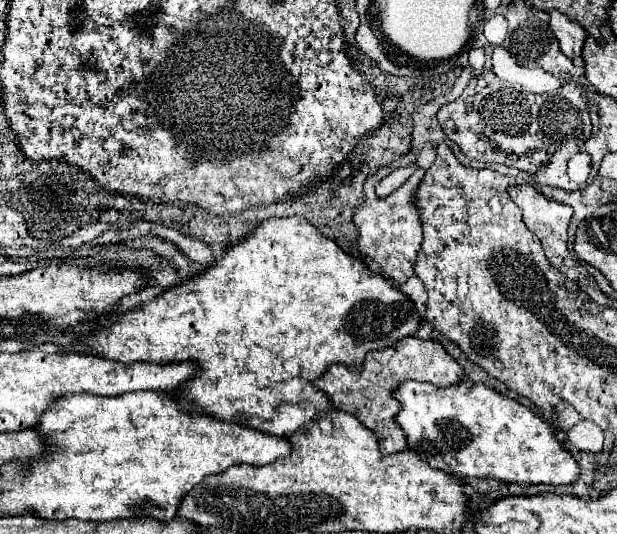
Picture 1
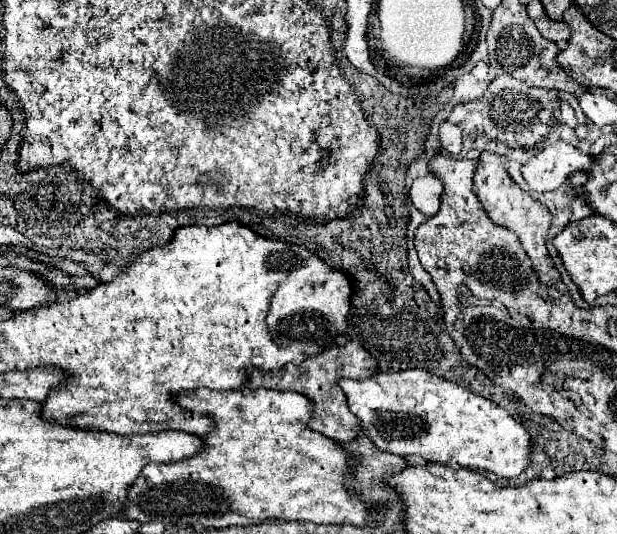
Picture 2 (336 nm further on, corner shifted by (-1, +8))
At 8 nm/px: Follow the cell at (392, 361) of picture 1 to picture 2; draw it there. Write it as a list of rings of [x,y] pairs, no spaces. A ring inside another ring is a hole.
[[[349,341],[345,345],[331,345],[327,351],[313,355],[313,357],[307,357],[301,365],[287,363],[283,369],[267,371],[267,373],[265,371],[251,371],[251,377],[247,379],[245,387],[249,387],[249,389],[267,387],[267,389],[295,391],[295,393],[305,395],[313,403],[313,413],[311,413],[307,427],[333,439],[333,441],[349,443],[361,433],[361,427],[357,427],[357,419],[349,411],[349,407],[345,403],[345,395],[337,387],[337,381],[343,377],[367,379],[373,373],[377,373],[377,361],[357,341]]]

